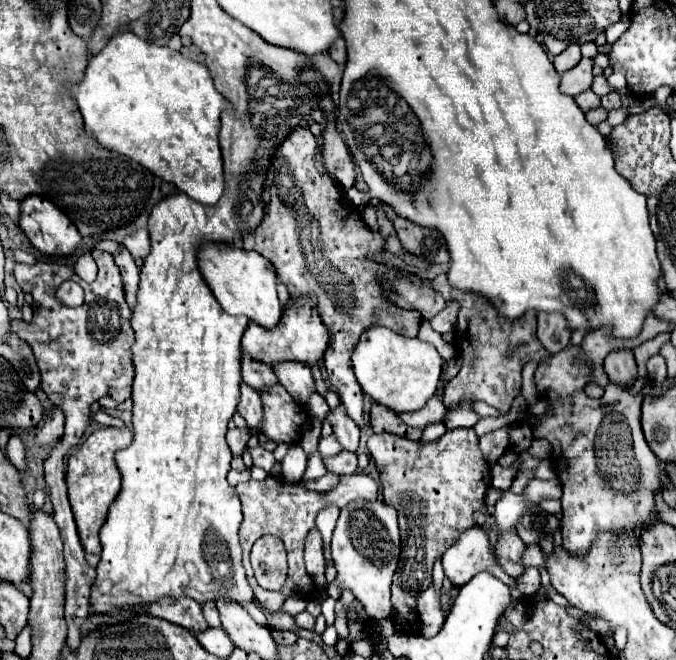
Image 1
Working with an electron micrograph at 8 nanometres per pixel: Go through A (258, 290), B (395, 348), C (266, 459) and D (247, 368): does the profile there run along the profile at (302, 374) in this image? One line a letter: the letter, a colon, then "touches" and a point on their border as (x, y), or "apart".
A: apart
B: apart
C: apart
D: touches (275, 375)

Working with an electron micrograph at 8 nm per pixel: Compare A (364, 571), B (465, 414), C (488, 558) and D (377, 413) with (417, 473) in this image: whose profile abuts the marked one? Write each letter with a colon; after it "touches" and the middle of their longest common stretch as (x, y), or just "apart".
A: touches (399, 553)
B: touches (460, 427)
C: touches (458, 537)
D: touches (397, 434)

